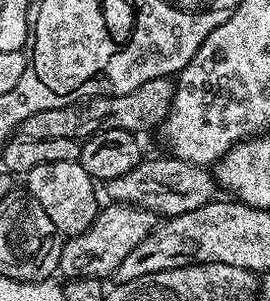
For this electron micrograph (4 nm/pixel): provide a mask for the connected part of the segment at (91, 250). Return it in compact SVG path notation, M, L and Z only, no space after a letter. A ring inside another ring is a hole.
M114 202L105 205L100 215L78 236L67 239L60 247L60 268L59 273L65 279L70 278L98 278L101 280L115 275L118 264L126 260L126 255L132 249L138 248L146 236L156 229L158 225L157 215L142 209L141 206L131 206Z

